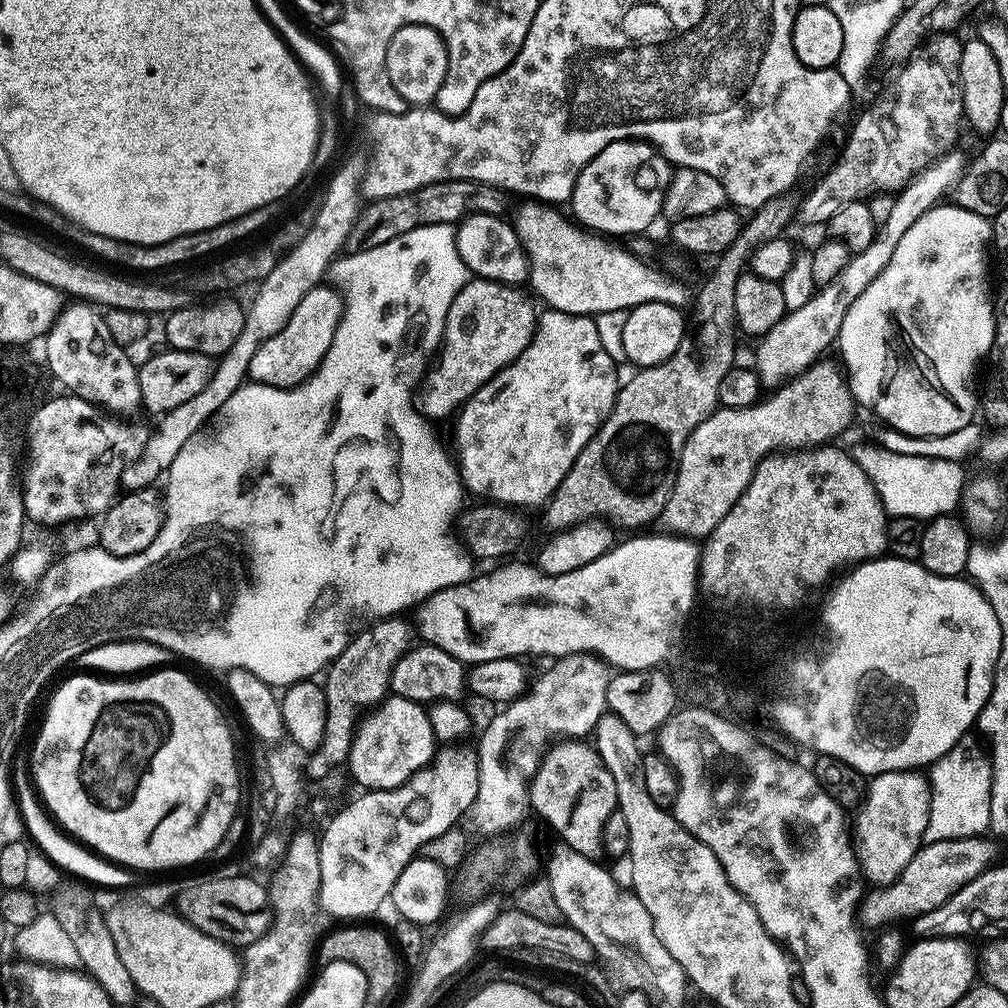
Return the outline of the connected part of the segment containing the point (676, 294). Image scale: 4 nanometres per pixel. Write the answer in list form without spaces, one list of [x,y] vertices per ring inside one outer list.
[[[540,204],[536,208],[522,208],[516,214],[514,227],[524,253],[528,256],[528,280],[532,288],[545,300],[553,312],[565,312],[575,316],[595,317],[606,310],[631,310],[646,302],[666,302],[683,309],[688,300],[688,288],[675,275],[639,260],[627,247],[610,246],[609,241],[578,227],[571,219],[566,220],[553,207]]]

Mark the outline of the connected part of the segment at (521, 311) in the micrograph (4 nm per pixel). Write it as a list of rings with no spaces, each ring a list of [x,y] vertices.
[[[479,278],[469,279],[466,286],[462,286],[462,290],[458,290],[458,294],[454,298],[454,302],[450,302],[450,310],[446,314],[446,322],[444,323],[444,339],[440,341],[438,349],[438,357],[440,361],[433,363],[431,367],[425,371],[416,392],[416,408],[417,411],[429,422],[437,422],[436,420],[444,420],[448,415],[451,417],[465,402],[472,397],[480,387],[486,383],[490,378],[494,378],[498,373],[504,369],[507,364],[513,364],[517,358],[522,354],[522,350],[526,350],[526,346],[532,341],[532,335],[536,333],[536,321],[538,319],[537,309],[532,309],[532,304],[526,297],[520,293],[519,287],[511,284],[499,284],[493,280],[481,280]]]

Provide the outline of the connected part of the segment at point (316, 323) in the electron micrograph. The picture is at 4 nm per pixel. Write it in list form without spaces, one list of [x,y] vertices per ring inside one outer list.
[[[324,287],[310,289],[282,330],[258,346],[250,361],[249,381],[275,388],[298,388],[300,383],[314,375],[330,350],[330,342],[334,342],[334,332],[338,330],[338,322],[344,313],[344,297],[341,293],[335,287]]]

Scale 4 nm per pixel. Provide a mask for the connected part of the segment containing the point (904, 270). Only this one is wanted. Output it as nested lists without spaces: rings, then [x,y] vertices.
[[[944,202],[931,208],[926,214],[922,214],[922,218],[918,218],[918,222],[914,222],[914,226],[910,226],[910,230],[906,230],[906,234],[902,234],[902,242],[898,242],[890,262],[886,263],[885,269],[874,278],[866,290],[863,290],[847,311],[846,318],[842,321],[838,347],[840,346],[839,359],[846,373],[848,388],[852,391],[852,398],[857,405],[861,409],[869,408],[887,427],[911,436],[940,436],[952,434],[977,419],[978,388],[977,385],[976,388],[972,385],[972,371],[983,356],[985,359],[991,353],[996,333],[994,296],[990,288],[988,292],[988,252],[990,256],[991,238],[992,225],[989,217],[979,216],[965,208],[958,208],[952,202]]]

